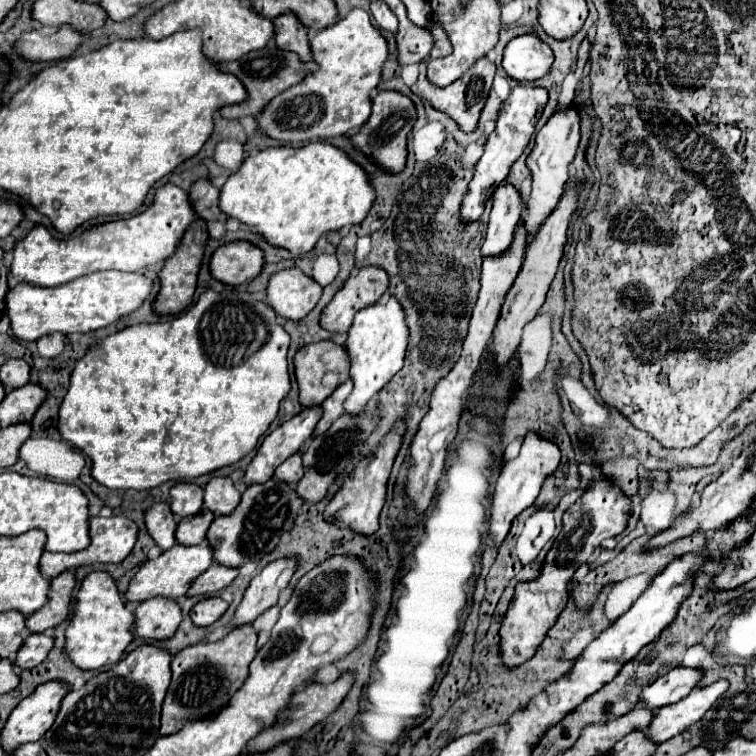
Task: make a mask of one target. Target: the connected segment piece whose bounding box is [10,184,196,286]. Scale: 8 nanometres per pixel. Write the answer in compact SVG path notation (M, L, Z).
M176 184L158 188L154 202L140 214L130 218L110 220L84 230L80 236L56 236L46 226L36 224L16 242L14 258L10 264L12 274L20 282L36 286L62 286L84 274L100 270L126 270L140 272L160 260L170 258L184 236L184 230L196 220L188 192Z

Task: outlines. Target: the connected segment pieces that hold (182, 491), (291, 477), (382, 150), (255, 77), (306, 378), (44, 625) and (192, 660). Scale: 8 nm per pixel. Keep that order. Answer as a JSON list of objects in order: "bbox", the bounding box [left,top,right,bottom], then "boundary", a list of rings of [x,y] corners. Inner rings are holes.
[{"bbox":[170,482,204,516],"boundary":[[[176,482],[170,490],[170,508],[176,516],[192,516],[202,510],[204,490],[194,482]]]},{"bbox":[276,452,304,484],"boundary":[[[296,452],[296,454],[292,454],[280,468],[276,468],[276,478],[294,484],[294,482],[298,482],[298,480],[302,478],[302,472],[304,472],[302,454]]]},{"bbox":[352,92,416,172],"boundary":[[[378,92],[378,96],[372,100],[372,114],[368,122],[352,136],[352,142],[366,156],[374,158],[384,170],[402,172],[408,154],[406,142],[414,124],[416,124],[416,104],[408,96],[400,92]]]},{"bbox":[220,48,316,120],"boundary":[[[266,48],[264,52],[250,52],[238,60],[224,62],[220,68],[236,74],[248,90],[246,102],[236,104],[236,106],[224,106],[220,110],[224,118],[238,120],[242,116],[258,116],[276,94],[280,94],[280,92],[288,90],[290,86],[294,86],[296,82],[300,82],[308,72],[312,72],[316,68],[316,64],[314,62],[300,62],[298,54],[292,54],[292,52],[280,52],[278,48]]]},{"bbox":[294,340,348,406],"boundary":[[[334,340],[306,344],[296,352],[294,368],[296,368],[298,386],[300,386],[302,406],[322,404],[348,378],[348,354],[344,354],[344,346],[336,344]]]},{"bbox":[26,572,76,632],"boundary":[[[64,572],[58,578],[72,578],[72,580],[52,580],[50,588],[50,602],[36,610],[36,614],[30,614],[26,618],[26,626],[30,632],[46,632],[48,628],[58,626],[66,620],[70,614],[72,604],[72,592],[76,586],[76,572]]]},{"bbox":[160,624,258,734],"boundary":[[[248,624],[232,628],[218,642],[198,642],[180,650],[172,660],[172,680],[162,704],[160,734],[174,734],[184,722],[204,720],[216,714],[216,710],[224,710],[232,694],[236,694],[248,678],[248,666],[258,650],[256,642],[258,632],[252,624]]]}]

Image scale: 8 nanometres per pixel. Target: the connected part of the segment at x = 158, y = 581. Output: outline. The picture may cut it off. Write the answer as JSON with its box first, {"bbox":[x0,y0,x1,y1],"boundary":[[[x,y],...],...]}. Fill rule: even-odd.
{"bbox":[124,544,212,602],"boundary":[[[176,544],[174,548],[162,552],[156,560],[146,560],[138,574],[132,578],[128,592],[124,594],[126,602],[132,600],[148,600],[154,596],[166,596],[166,598],[178,598],[188,592],[192,582],[212,566],[212,546],[208,544],[196,544],[196,546],[186,546],[186,544]]]}

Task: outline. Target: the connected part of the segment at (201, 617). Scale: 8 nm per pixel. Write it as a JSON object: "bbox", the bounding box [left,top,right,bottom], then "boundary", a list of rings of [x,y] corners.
{"bbox":[190,596,228,626],"boundary":[[[210,596],[200,600],[192,610],[190,610],[190,618],[196,626],[210,626],[214,624],[224,612],[228,610],[228,602],[218,598],[218,596]]]}

